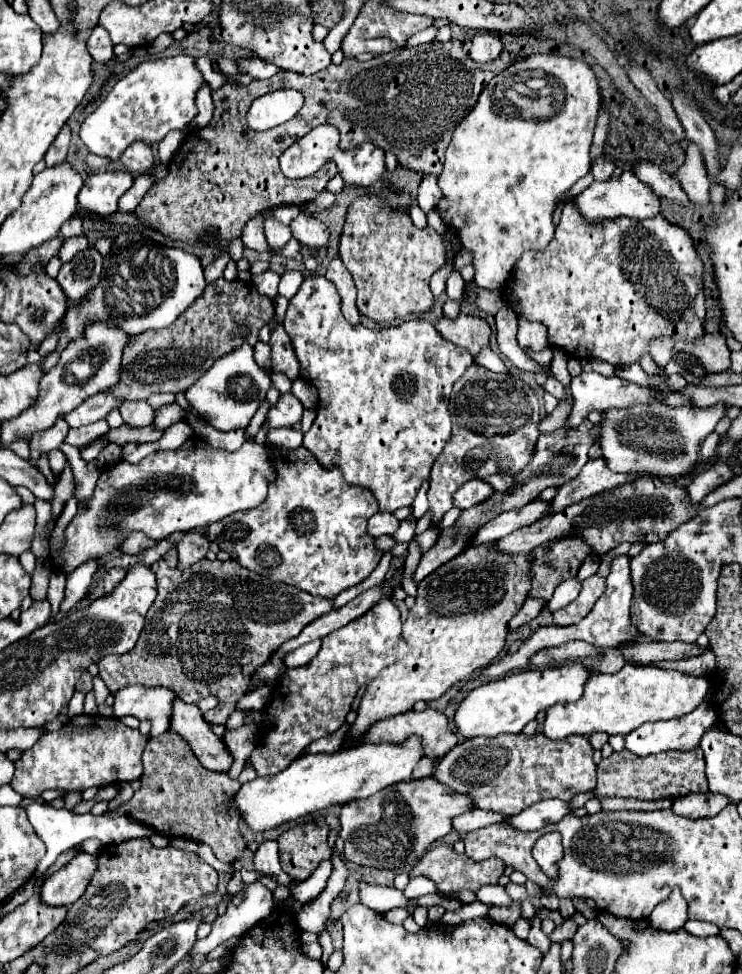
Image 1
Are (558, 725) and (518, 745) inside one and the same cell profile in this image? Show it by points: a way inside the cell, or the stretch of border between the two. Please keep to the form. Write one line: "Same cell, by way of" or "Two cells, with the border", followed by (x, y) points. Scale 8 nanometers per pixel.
Two cells, with the border (539, 731), (541, 734), (544, 734), (547, 738), (553, 740), (562, 740), (567, 738), (567, 736), (572, 735), (581, 735), (589, 737)

